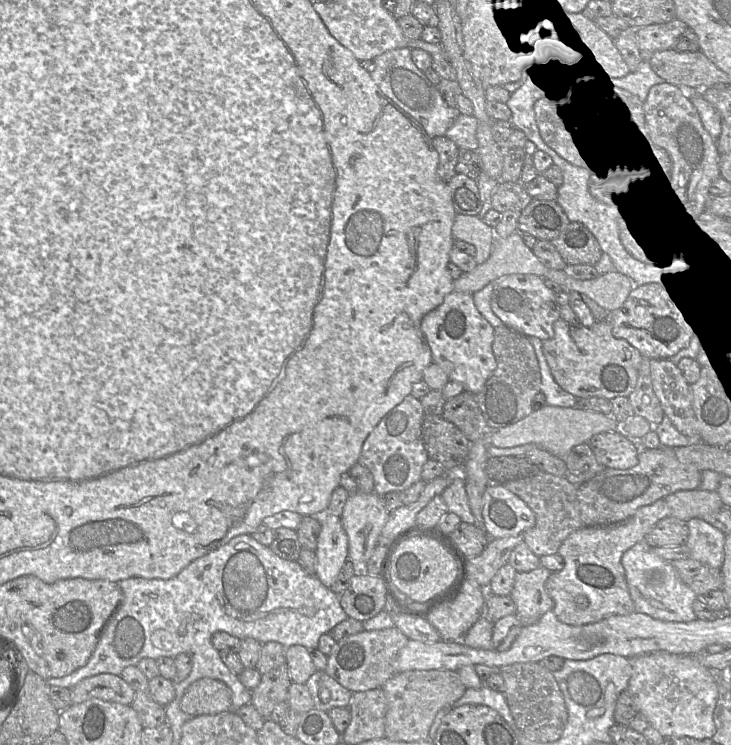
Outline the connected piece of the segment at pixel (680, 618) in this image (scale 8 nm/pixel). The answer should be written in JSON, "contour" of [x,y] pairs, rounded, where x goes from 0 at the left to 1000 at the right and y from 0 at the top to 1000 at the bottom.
{"contour":[[[882,725],[852,744],[851,758],[869,821],[904,834],[938,836],[953,831],[948,819],[953,797],[932,779],[919,756],[895,744]]]}

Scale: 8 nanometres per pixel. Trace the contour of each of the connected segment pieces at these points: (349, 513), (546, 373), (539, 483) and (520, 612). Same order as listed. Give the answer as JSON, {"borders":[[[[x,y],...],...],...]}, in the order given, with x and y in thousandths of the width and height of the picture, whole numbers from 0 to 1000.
{"borders":[[[[513,660],[479,663],[465,693],[476,719],[476,750],[502,754],[518,729],[534,686]]],[[[731,451],[722,454],[732,468],[737,486],[740,499],[740,526],[746,529],[748,542],[765,546],[787,546],[789,544],[789,533],[769,522],[754,501],[743,474],[743,458]]],[[[747,634],[710,644],[695,646],[688,651],[710,666],[731,687],[732,705],[718,711],[715,725],[737,748],[761,744],[772,725],[798,705],[792,687],[791,652],[774,640]]],[[[739,760],[724,768],[709,768],[699,797],[706,827],[715,840],[732,838],[751,819],[758,807],[750,797],[747,781],[755,766]]]]}

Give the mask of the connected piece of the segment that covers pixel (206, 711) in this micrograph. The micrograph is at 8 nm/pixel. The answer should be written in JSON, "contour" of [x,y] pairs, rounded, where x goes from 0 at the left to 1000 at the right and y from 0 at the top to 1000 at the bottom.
{"contour":[[[275,910],[254,923],[246,950],[252,957],[269,962],[315,956],[316,945],[317,928],[306,915]]]}

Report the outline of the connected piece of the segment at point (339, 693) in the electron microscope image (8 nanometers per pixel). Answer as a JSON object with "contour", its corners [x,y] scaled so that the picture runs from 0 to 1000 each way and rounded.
{"contour":[[[434,899],[417,919],[427,934],[430,952],[445,956],[460,949],[476,949],[483,933],[445,901]]]}

